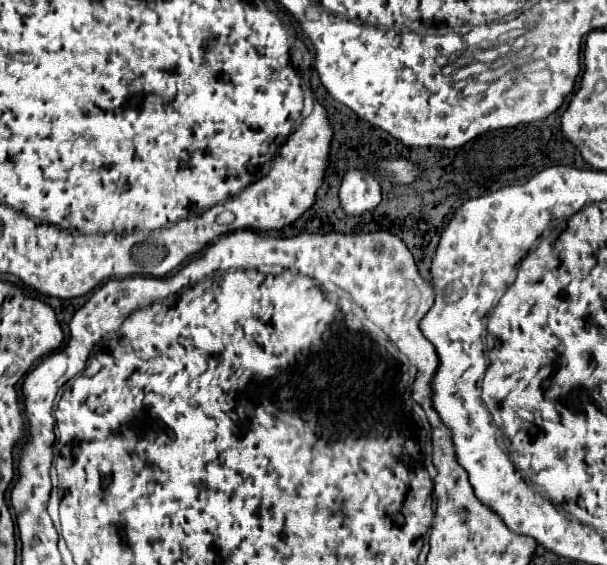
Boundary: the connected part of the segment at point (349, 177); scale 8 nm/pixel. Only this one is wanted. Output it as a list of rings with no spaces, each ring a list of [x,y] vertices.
[[[352,168],[344,174],[340,186],[340,208],[346,216],[362,216],[380,204],[380,184],[366,172]]]

